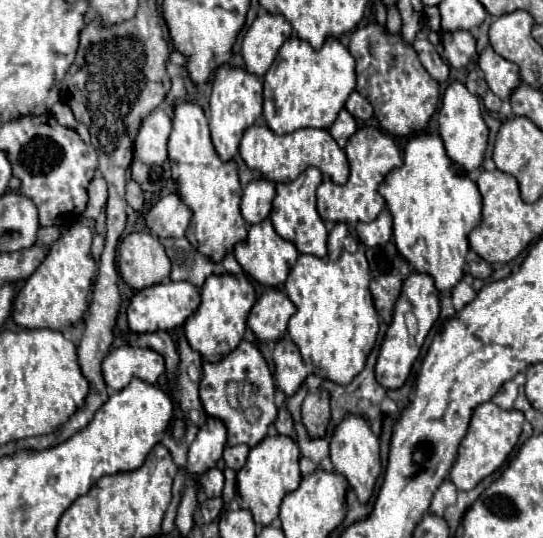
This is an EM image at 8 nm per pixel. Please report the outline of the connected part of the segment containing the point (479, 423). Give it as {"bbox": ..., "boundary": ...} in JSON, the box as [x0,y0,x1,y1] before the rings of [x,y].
{"bbox":[450,401,524,491],"boundary":[[[486,401],[486,403],[478,405],[474,409],[474,413],[472,413],[468,433],[462,439],[460,447],[458,447],[458,457],[456,457],[456,461],[454,461],[452,469],[450,469],[450,481],[460,491],[470,491],[484,477],[488,477],[496,469],[500,469],[500,465],[508,459],[514,445],[518,443],[518,437],[522,433],[522,423],[524,423],[524,415],[520,411],[516,411],[516,409],[504,411],[498,405],[494,405],[492,401]]]}

